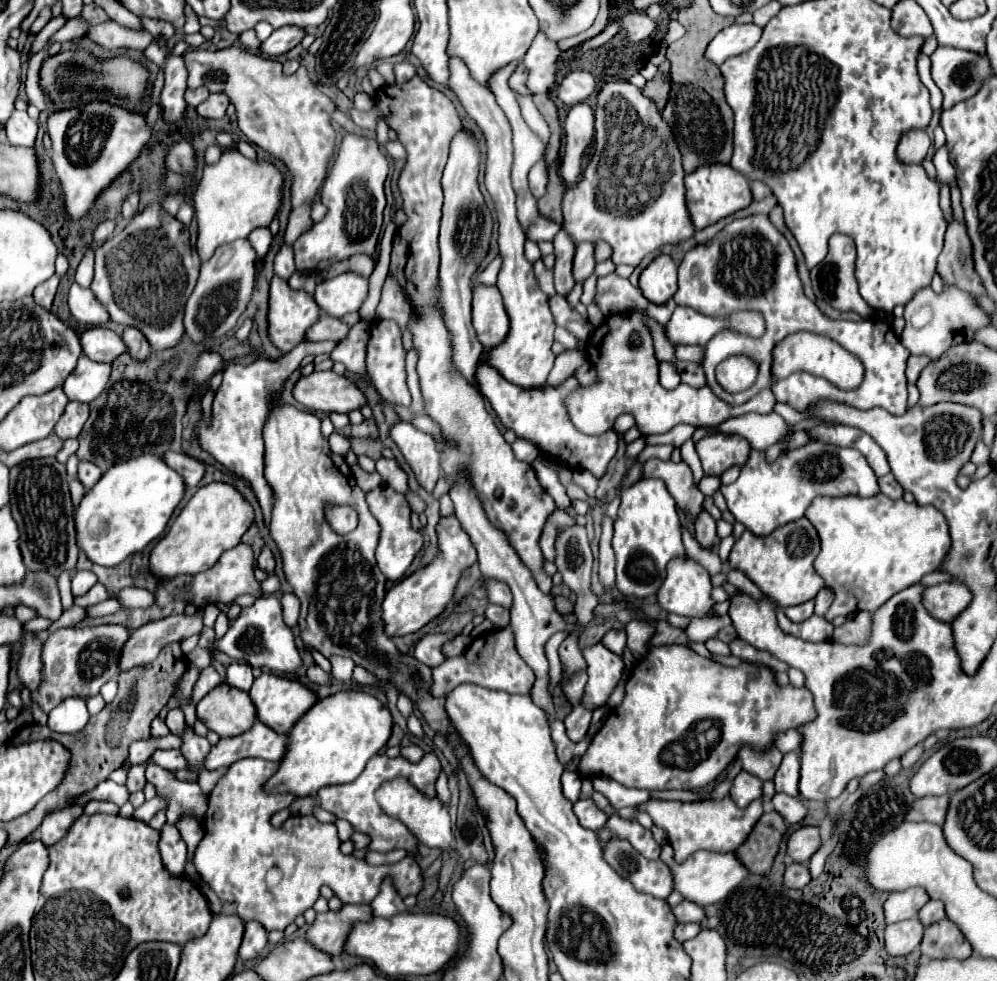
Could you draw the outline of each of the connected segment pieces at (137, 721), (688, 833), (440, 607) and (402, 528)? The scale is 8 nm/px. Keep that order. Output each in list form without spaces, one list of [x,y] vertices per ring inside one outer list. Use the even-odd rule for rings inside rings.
[[[166,644],[154,662],[136,666],[128,672],[120,672],[116,698],[110,704],[106,704],[106,708],[98,716],[90,716],[84,730],[80,730],[76,734],[58,734],[58,732],[50,730],[48,726],[40,726],[36,722],[30,722],[30,724],[22,726],[12,736],[12,744],[34,742],[34,740],[58,740],[70,752],[70,766],[68,766],[64,778],[56,790],[46,794],[28,814],[4,824],[4,828],[8,830],[8,844],[20,844],[28,834],[38,830],[46,810],[62,810],[62,808],[70,806],[78,794],[92,790],[96,784],[106,780],[112,770],[122,768],[126,764],[128,746],[134,740],[148,740],[150,738],[150,722],[158,716],[162,706],[166,706],[166,702],[174,694],[182,674],[186,672],[186,664],[188,664],[188,660],[182,654],[180,644],[178,644],[178,650],[176,650],[176,644]]]
[[[730,796],[718,802],[672,802],[652,798],[640,804],[638,810],[650,814],[652,822],[668,832],[668,844],[674,848],[676,862],[684,862],[684,858],[698,850],[734,852],[736,846],[748,838],[748,830],[752,830],[752,826],[762,816],[762,800],[754,800],[742,810],[730,800]]]
[[[456,516],[442,518],[436,526],[438,534],[438,550],[440,554],[426,566],[410,576],[402,578],[402,582],[394,584],[382,602],[382,620],[386,624],[388,636],[404,636],[418,632],[426,624],[430,624],[434,618],[438,618],[454,598],[458,580],[464,570],[468,570],[476,562],[476,550],[468,538],[468,534],[462,530]]]
[[[380,486],[372,492],[366,494],[366,500],[368,500],[368,506],[370,506],[370,512],[376,516],[376,520],[380,522],[380,542],[378,542],[378,548],[376,548],[376,560],[378,560],[378,566],[382,570],[382,574],[388,578],[388,580],[400,580],[406,572],[406,568],[412,564],[414,556],[420,552],[422,544],[424,544],[424,538],[420,532],[412,530],[410,526],[410,508],[404,500],[402,494],[396,494],[394,490],[390,490],[388,486]]]

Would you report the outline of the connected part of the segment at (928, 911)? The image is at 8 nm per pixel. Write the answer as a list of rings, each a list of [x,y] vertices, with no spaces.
[[[926,902],[924,906],[922,906],[922,910],[918,912],[918,920],[924,924],[924,926],[928,926],[928,924],[934,924],[934,922],[940,922],[942,918],[946,918],[946,914],[944,914],[944,906],[940,906],[940,902]]]

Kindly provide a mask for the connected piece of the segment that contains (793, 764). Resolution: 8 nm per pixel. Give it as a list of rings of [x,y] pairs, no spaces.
[[[788,752],[774,776],[776,792],[784,792],[788,796],[798,796],[798,780],[800,780],[800,756],[796,752]]]

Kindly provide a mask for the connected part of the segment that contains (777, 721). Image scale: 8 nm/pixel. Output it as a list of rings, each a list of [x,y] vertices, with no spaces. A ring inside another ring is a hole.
[[[664,644],[650,650],[634,668],[624,686],[624,700],[612,716],[608,716],[602,728],[594,734],[590,748],[580,760],[580,772],[584,776],[604,776],[620,782],[626,788],[650,788],[650,790],[700,790],[714,782],[738,756],[742,746],[750,746],[756,752],[774,748],[774,738],[786,730],[804,726],[816,718],[812,694],[806,686],[796,688],[792,684],[780,686],[774,670],[750,662],[740,666],[722,666],[710,658],[696,654],[680,644]],[[710,720],[718,726],[716,740],[696,738],[700,734],[700,722]]]

